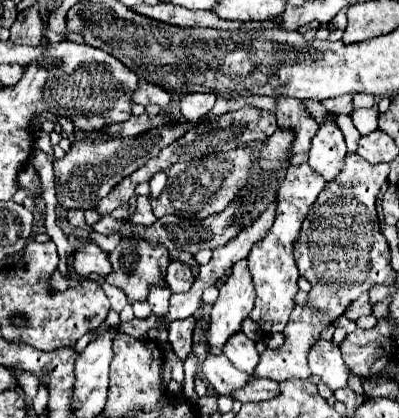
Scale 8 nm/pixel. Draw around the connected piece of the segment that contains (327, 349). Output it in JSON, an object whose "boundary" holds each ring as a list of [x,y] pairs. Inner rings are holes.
{"boundary":[[[319,339],[308,354],[308,365],[330,389],[344,387],[350,375],[334,341]]]}

